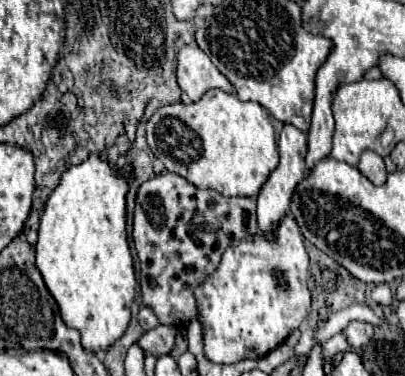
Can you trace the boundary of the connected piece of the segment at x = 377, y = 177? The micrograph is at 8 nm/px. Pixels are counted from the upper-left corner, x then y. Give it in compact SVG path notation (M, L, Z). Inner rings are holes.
M365 151L361 155L361 161L357 169L373 183L373 185L383 185L387 179L387 169L383 163L383 157L379 157L375 151Z

